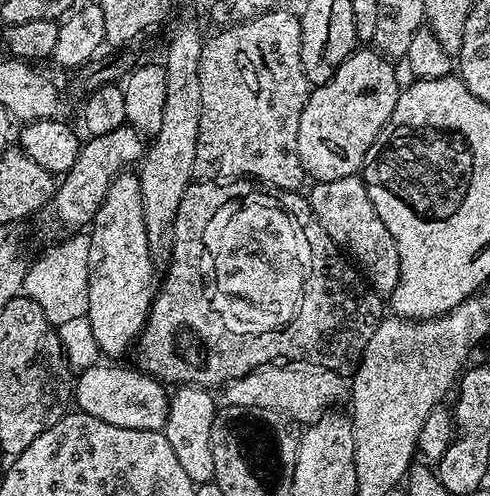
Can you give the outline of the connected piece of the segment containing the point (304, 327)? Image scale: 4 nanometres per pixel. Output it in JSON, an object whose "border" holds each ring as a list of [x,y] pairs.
{"border":[[[193,181],[184,191],[176,219],[172,223],[172,249],[168,263],[168,272],[164,275],[164,284],[159,284],[155,292],[152,308],[148,311],[148,319],[140,331],[140,337],[134,344],[135,366],[160,380],[165,385],[207,385],[216,389],[221,385],[227,385],[233,379],[242,377],[259,367],[267,367],[269,363],[281,362],[280,347],[284,346],[285,360],[306,361],[314,365],[322,365],[334,373],[345,377],[351,376],[364,355],[366,345],[370,345],[370,337],[374,337],[374,329],[378,329],[381,319],[385,318],[386,307],[382,304],[381,296],[372,290],[367,278],[350,262],[349,256],[341,251],[336,243],[322,229],[322,225],[316,220],[316,214],[312,211],[311,202],[303,199],[303,194],[295,191],[275,191],[266,189],[266,197],[274,197],[280,207],[290,207],[298,221],[304,225],[306,233],[310,233],[310,239],[314,243],[314,257],[322,261],[316,263],[316,275],[310,279],[312,293],[308,295],[308,301],[302,301],[302,313],[296,311],[294,325],[288,327],[286,333],[282,333],[282,341],[278,333],[262,335],[262,337],[234,337],[225,331],[216,335],[216,341],[208,351],[209,355],[204,359],[204,371],[196,375],[192,367],[188,367],[186,360],[180,356],[176,349],[178,335],[183,327],[195,329],[198,325],[196,307],[208,307],[208,301],[204,295],[200,295],[200,277],[198,277],[198,247],[200,247],[200,233],[214,211],[214,207],[220,203],[220,199],[228,197],[226,181]]]}

